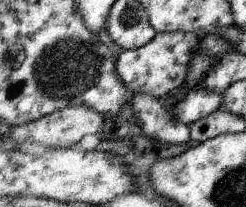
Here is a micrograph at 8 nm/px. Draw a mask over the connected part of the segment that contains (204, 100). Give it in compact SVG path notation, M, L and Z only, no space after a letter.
M205 88L193 90L184 100L179 101L174 111L176 118L192 126L197 120L220 109L224 93L210 92Z

